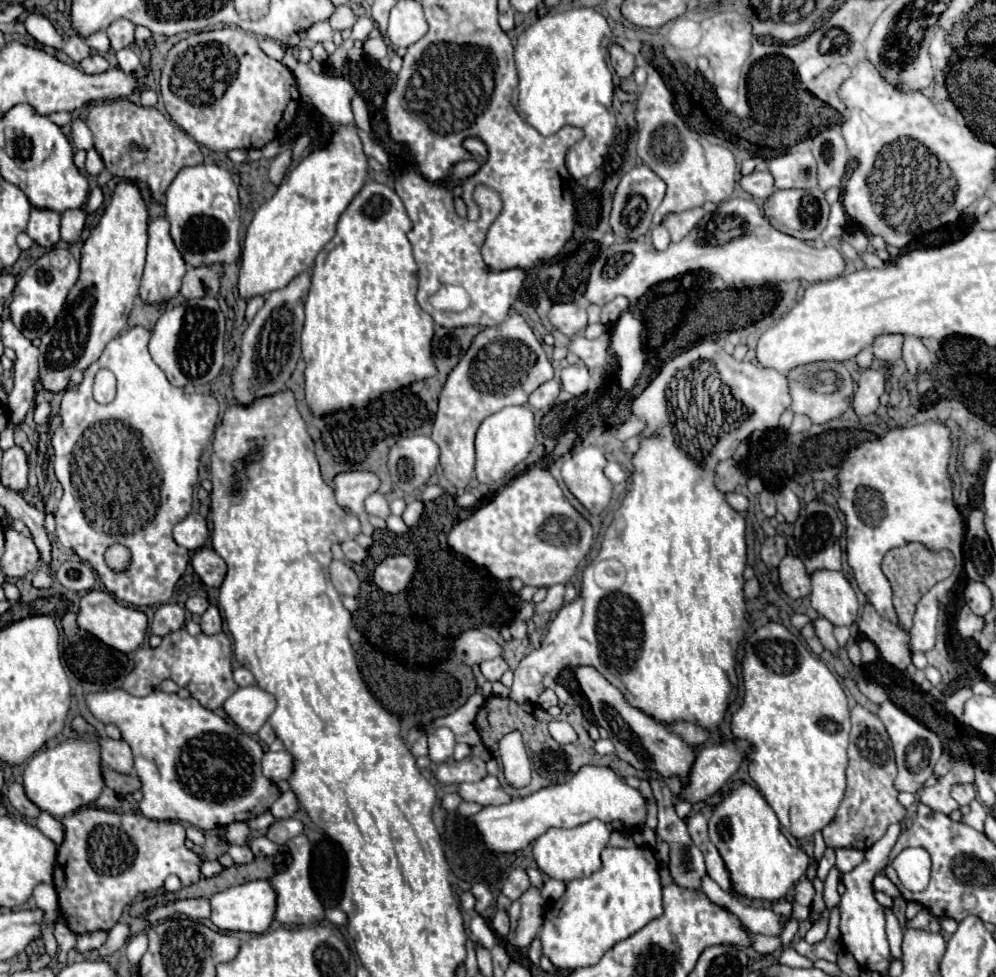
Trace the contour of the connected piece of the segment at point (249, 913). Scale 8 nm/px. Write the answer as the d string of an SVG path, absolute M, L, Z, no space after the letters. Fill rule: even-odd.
M248 881L244 885L216 893L210 899L212 905L212 923L222 931L246 931L246 933L264 933L276 913L276 891L268 881Z

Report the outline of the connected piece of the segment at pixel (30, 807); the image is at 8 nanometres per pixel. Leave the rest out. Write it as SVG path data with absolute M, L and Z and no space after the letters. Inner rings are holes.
M18 783L8 785L6 797L8 797L10 805L12 805L18 813L22 813L24 817L36 819L36 817L40 815L40 809L38 809L38 807L36 807L28 797L26 797L26 791L24 791L24 787L22 787L22 785L18 785Z

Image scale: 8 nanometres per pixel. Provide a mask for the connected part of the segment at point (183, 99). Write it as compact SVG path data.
M238 27L202 31L178 41L164 59L160 93L168 115L178 127L182 127L200 145L222 153L232 149L262 149L288 123L292 123L300 103L300 93L292 71L280 61L268 57L260 49L258 39Z

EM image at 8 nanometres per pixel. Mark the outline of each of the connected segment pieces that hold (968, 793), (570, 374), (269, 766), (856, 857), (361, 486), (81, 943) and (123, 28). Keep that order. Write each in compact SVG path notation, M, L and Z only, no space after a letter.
M958 783L958 785L952 787L950 793L960 805L968 805L976 797L976 789L974 789L972 783Z
M570 365L562 369L562 387L572 395L582 395L588 389L590 373L584 365Z
M266 751L264 761L262 761L262 773L264 777L272 781L288 781L294 771L294 757L288 751Z
M840 849L838 857L836 857L836 867L840 869L840 873L848 873L856 865L860 865L862 861L864 861L864 851L858 851L858 849Z
M348 471L348 473L338 473L334 477L334 493L336 501L350 509L362 525L362 533L372 535L374 527L368 521L368 515L364 511L364 499L376 493L380 487L380 479L376 473L370 471Z
M94 931L94 933L82 933L76 939L76 951L78 953L86 953L92 949L98 949L102 943L106 941L106 931Z
M124 19L114 21L106 29L106 35L110 39L110 47L114 51L120 51L120 49L124 49L124 47L128 47L128 45L134 43L134 25L130 21L124 21Z

